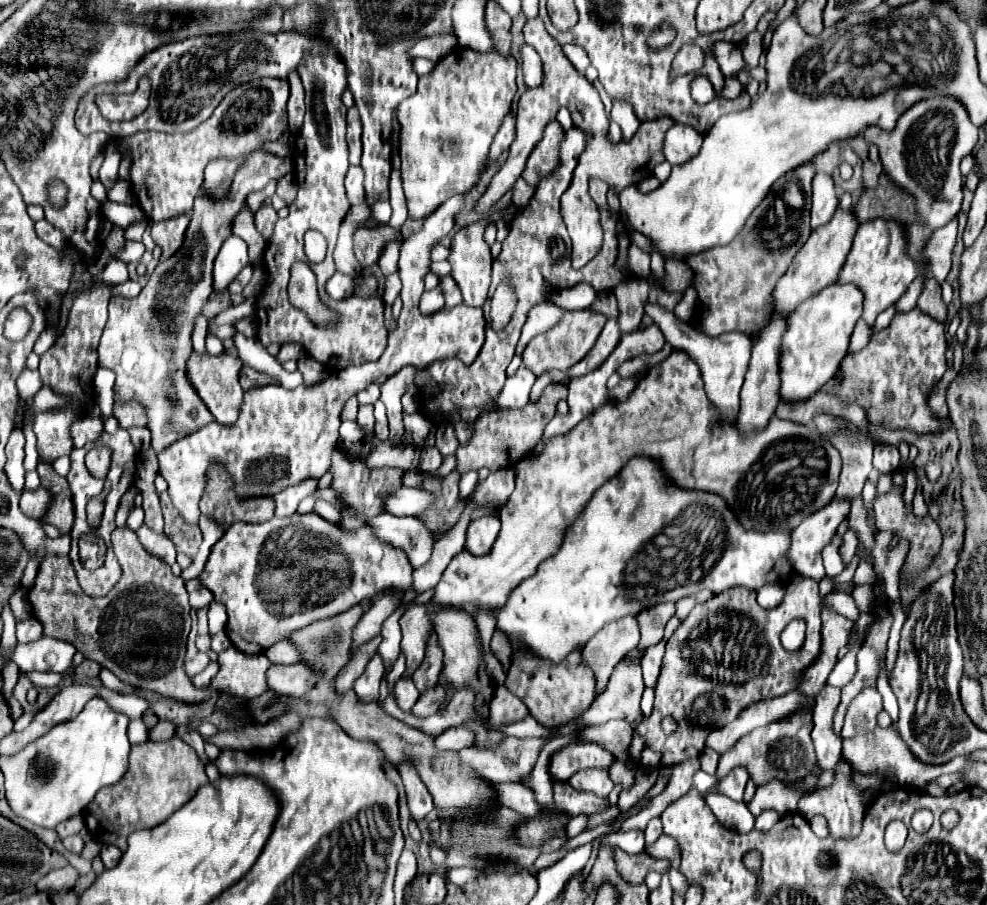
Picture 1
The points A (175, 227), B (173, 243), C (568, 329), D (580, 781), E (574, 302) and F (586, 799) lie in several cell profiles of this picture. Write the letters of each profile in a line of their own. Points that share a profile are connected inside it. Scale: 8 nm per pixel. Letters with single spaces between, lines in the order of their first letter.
A B
C
D
E
F

